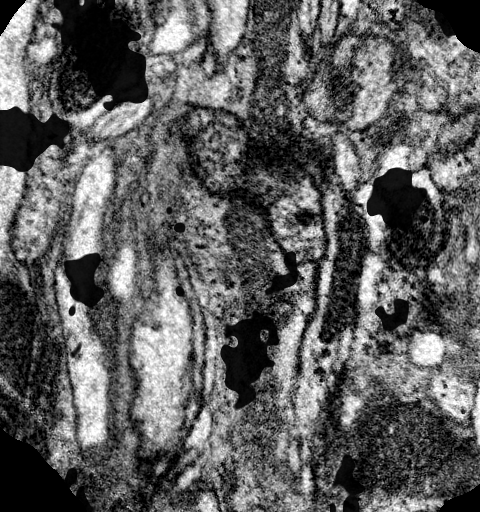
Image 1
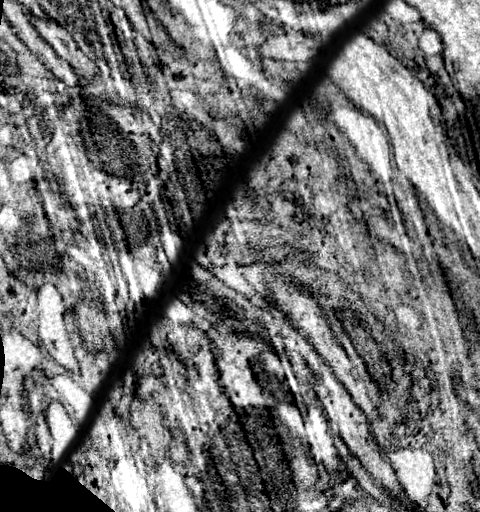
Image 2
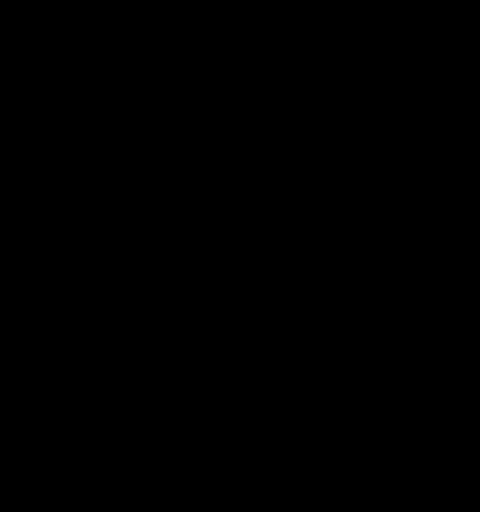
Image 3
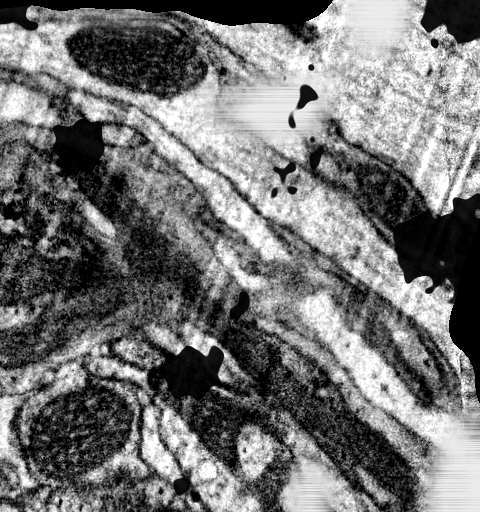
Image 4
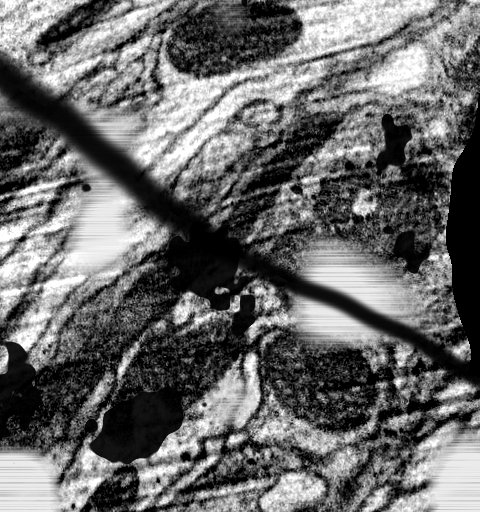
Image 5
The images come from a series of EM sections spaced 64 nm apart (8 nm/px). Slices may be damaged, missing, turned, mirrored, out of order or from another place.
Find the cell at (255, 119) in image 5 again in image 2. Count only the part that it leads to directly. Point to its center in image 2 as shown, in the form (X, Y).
(293, 47)

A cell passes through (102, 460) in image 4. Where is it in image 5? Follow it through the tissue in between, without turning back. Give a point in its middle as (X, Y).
(326, 383)

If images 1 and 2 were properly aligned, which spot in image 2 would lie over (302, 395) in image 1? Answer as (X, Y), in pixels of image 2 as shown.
(306, 353)

